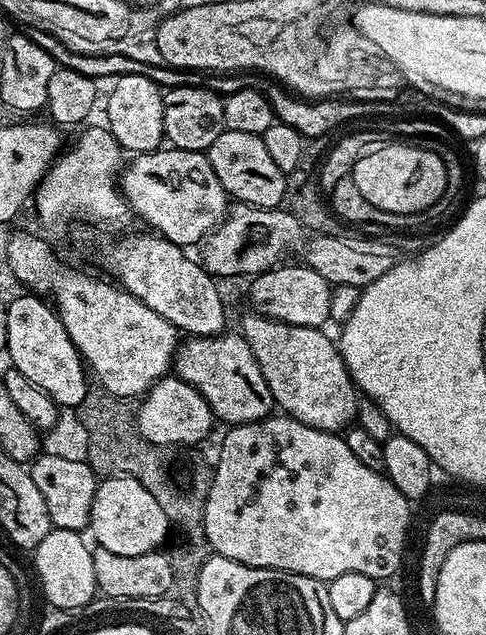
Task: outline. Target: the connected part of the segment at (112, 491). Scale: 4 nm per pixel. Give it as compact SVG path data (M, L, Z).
M108 477L99 480L98 490L92 499L89 536L100 549L113 551L115 555L144 555L161 550L166 536L172 533L170 520L164 515L160 503L139 481L132 477Z

